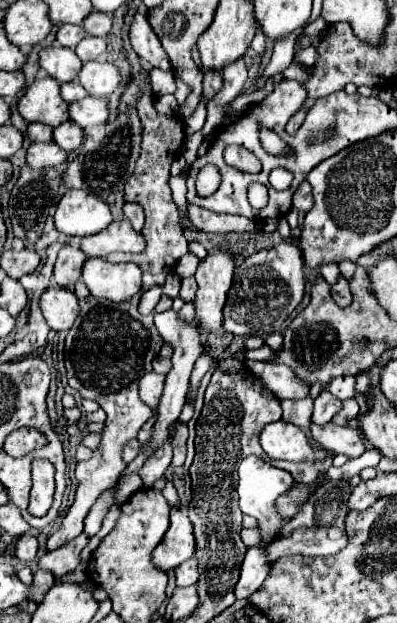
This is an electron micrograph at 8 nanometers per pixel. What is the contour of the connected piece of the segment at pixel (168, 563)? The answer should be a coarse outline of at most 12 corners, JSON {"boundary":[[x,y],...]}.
{"boundary":[[171,507],[171,525],[153,563],[175,569],[195,553],[189,517]]}

